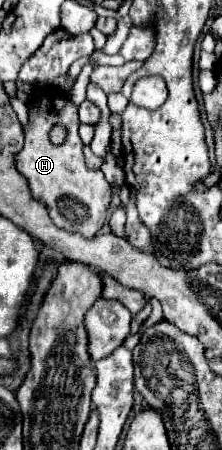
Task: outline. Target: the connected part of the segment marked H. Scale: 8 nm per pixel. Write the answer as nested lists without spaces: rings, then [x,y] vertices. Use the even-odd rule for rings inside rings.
[[[58,89],[50,91],[44,101],[36,101],[34,109],[30,109],[30,121],[24,129],[24,149],[16,155],[16,167],[28,179],[36,201],[46,205],[54,225],[70,233],[82,233],[82,237],[90,239],[106,223],[112,189],[102,171],[86,169],[82,155],[84,143],[78,137],[78,125],[80,121],[76,107],[68,101],[68,97]],[[54,125],[62,125],[66,129],[66,141],[62,145],[54,145],[50,141],[50,131]]]

